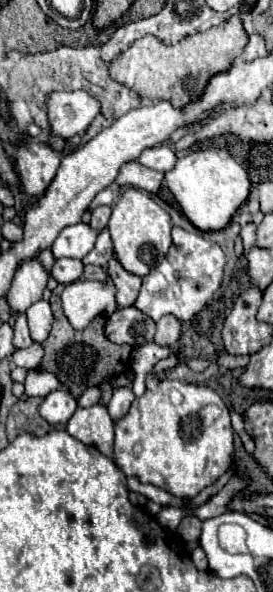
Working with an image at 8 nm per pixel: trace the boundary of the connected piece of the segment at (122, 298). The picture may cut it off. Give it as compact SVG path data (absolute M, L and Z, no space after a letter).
M116 258L110 260L110 266L108 266L108 276L114 280L116 288L118 288L118 294L116 294L116 302L118 306L132 306L134 304L134 298L138 298L138 290L142 286L142 278L136 276L136 274L130 274L126 272Z

